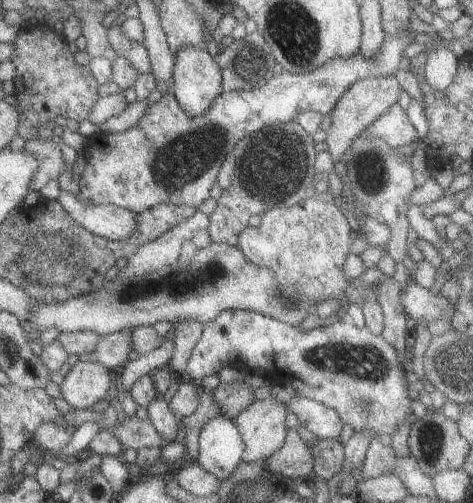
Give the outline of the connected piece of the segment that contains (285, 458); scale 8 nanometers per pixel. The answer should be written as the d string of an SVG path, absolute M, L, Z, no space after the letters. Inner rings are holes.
M295 428L287 430L283 446L266 461L268 475L279 474L297 482L313 475L314 461L310 446L301 440Z

